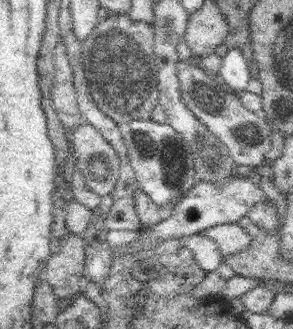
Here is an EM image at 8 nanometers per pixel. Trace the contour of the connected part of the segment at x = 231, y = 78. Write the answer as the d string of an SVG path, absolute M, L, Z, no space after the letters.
M228 48L226 56L220 64L220 82L224 82L232 92L244 94L250 82L250 66L246 66L246 58L242 58L242 50Z

